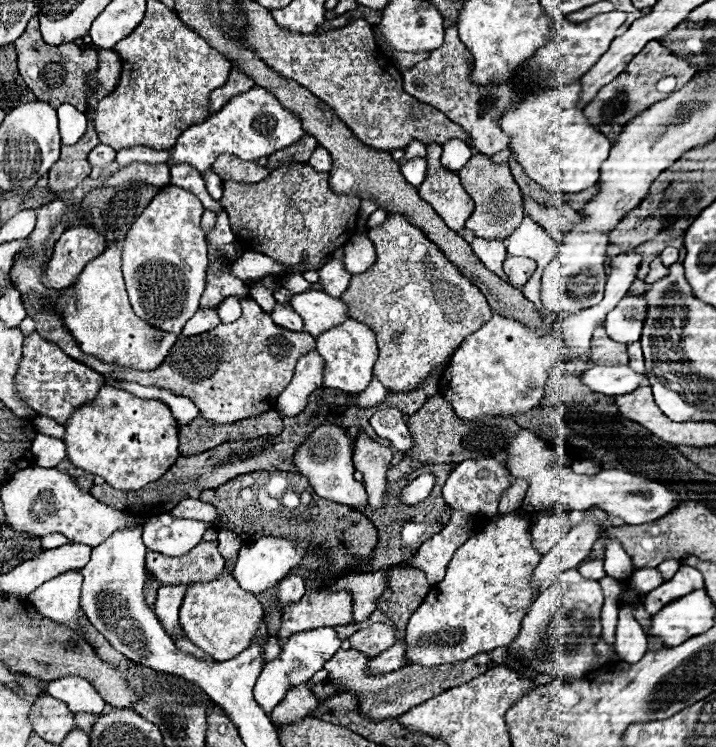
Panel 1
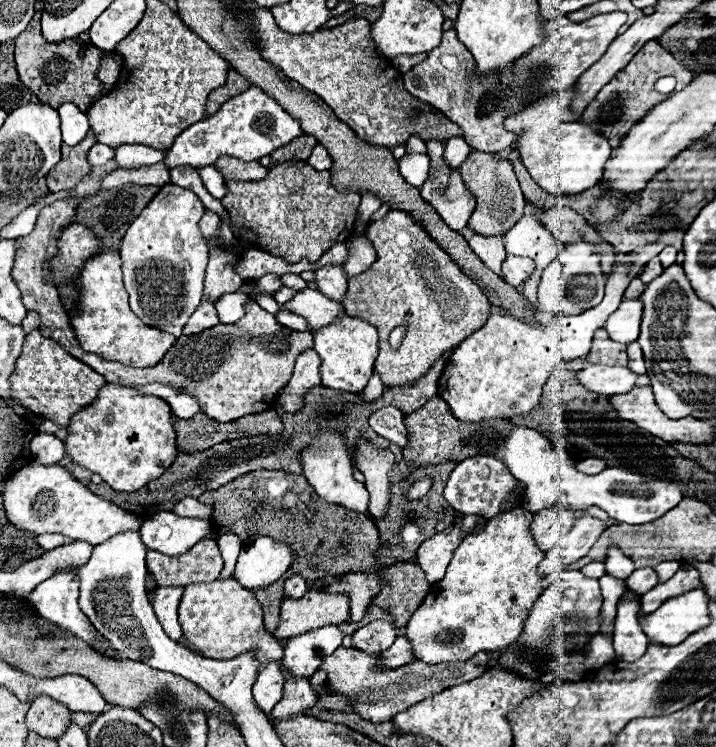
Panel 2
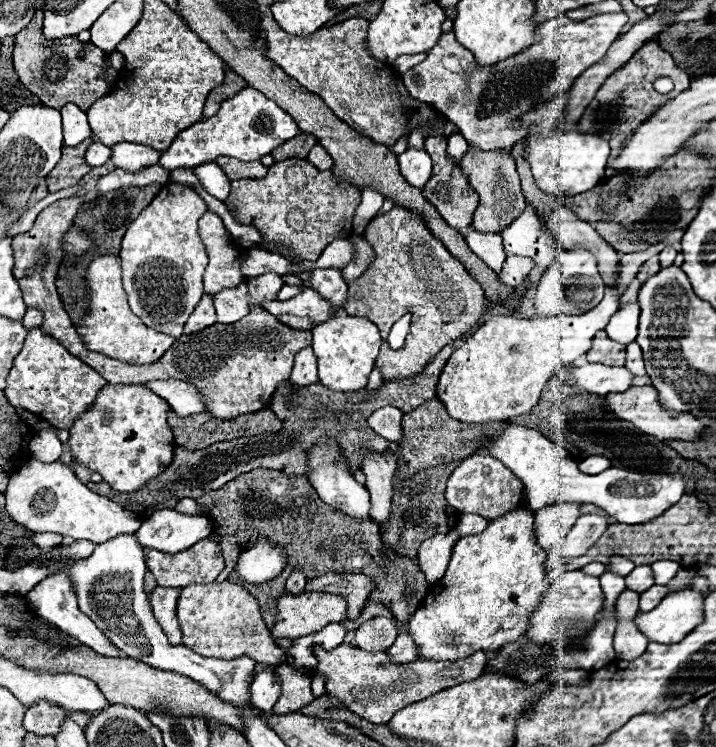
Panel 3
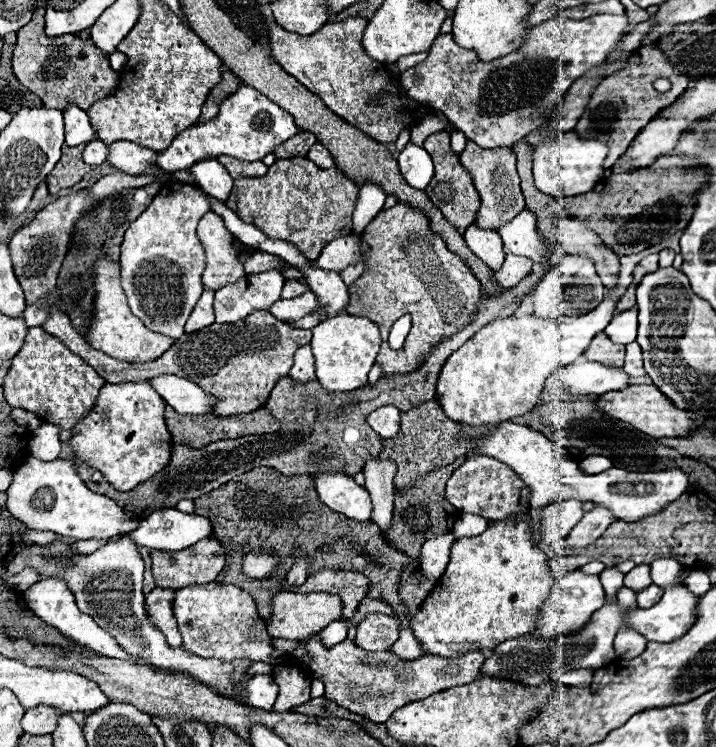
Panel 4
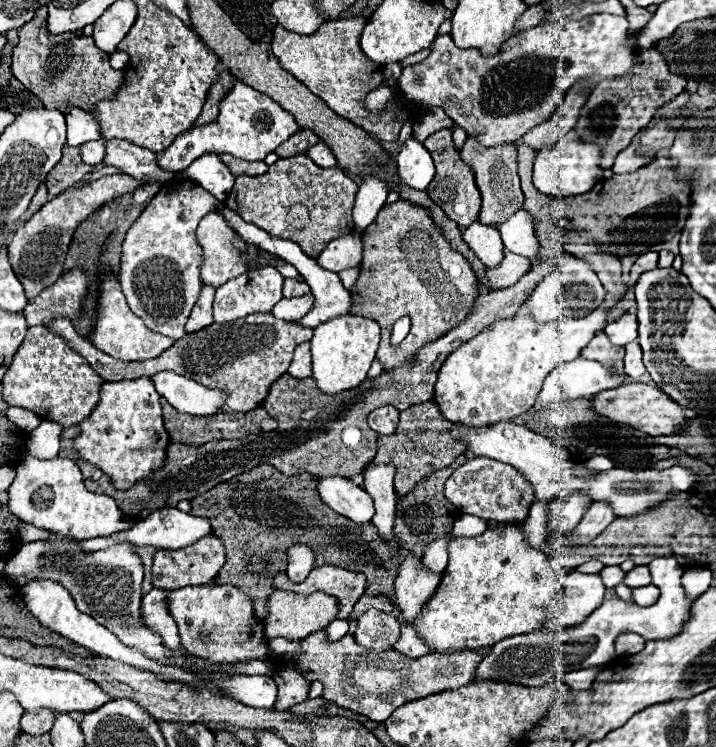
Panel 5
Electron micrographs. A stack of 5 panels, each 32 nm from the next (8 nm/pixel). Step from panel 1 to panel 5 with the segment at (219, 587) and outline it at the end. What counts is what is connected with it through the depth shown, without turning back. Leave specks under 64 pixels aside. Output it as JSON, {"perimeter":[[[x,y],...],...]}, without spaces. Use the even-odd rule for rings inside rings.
{"perimeter":[[[202,584],[184,586],[170,592],[168,598],[170,612],[178,624],[182,646],[200,658],[216,662],[236,662],[236,660],[264,660],[276,662],[276,654],[268,650],[268,636],[264,624],[254,614],[254,606],[248,594],[232,584]],[[202,634],[206,638],[202,638]]]}

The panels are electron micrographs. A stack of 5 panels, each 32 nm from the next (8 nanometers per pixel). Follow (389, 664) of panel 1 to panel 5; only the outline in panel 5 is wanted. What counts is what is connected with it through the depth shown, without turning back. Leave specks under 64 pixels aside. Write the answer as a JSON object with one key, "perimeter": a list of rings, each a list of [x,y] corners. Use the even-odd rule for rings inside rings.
{"perimeter":[[[412,624],[402,628],[402,634],[400,634],[398,642],[392,646],[392,650],[400,652],[406,658],[420,658],[420,656],[426,656],[430,652],[428,646],[424,644],[424,640],[418,638],[418,634],[416,634]]]}

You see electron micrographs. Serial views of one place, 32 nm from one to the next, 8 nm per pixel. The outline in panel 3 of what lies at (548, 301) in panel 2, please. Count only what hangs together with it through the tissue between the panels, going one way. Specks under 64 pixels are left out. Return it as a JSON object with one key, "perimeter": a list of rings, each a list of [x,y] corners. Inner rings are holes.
{"perimeter":[[[576,246],[572,250],[560,250],[556,260],[544,270],[542,280],[536,288],[536,300],[534,308],[542,316],[558,316],[558,314],[584,314],[586,310],[592,310],[600,304],[604,296],[604,280],[598,272],[596,256],[590,254],[584,246]]]}

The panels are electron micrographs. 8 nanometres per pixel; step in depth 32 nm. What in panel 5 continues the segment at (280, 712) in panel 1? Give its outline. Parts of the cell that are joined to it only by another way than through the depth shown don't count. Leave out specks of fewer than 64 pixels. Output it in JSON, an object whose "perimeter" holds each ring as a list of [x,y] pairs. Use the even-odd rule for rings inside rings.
{"perimeter":[[[278,668],[274,674],[274,680],[278,684],[278,700],[274,704],[274,710],[290,710],[292,706],[308,700],[310,682],[300,676],[294,668]]]}

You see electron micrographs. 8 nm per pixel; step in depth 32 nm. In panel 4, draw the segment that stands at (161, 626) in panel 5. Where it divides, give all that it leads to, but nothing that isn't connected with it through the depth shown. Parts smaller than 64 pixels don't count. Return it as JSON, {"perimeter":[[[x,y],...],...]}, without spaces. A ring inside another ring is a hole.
{"perimeter":[[[154,588],[146,596],[146,606],[148,606],[148,614],[150,614],[152,622],[156,622],[156,626],[162,630],[168,644],[180,646],[182,636],[178,632],[178,624],[176,624],[174,610],[172,610],[174,594],[176,594],[176,590],[172,590],[172,588]]]}

